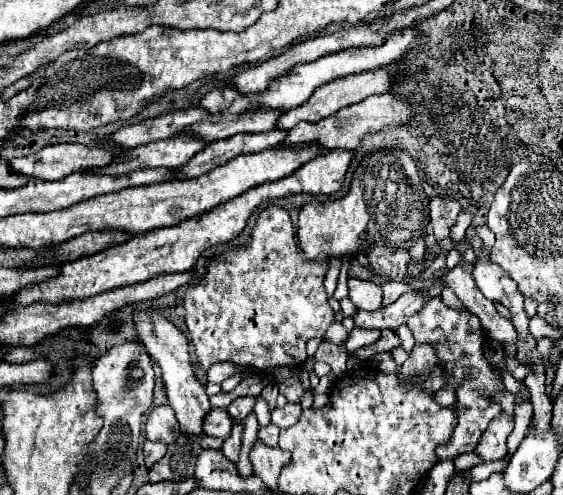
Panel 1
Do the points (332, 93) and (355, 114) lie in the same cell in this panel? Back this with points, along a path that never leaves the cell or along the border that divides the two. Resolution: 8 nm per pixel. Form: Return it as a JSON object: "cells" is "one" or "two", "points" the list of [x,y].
{"cells":"two","points":[[304,121],[317,124],[319,121],[333,115],[333,113],[349,107],[349,105],[360,103],[367,97],[388,92]]}

